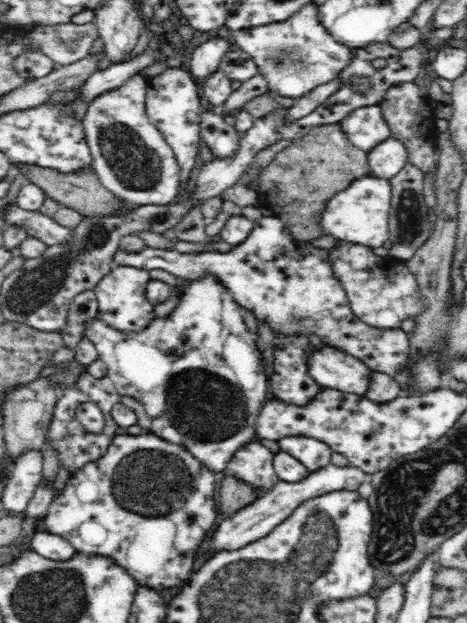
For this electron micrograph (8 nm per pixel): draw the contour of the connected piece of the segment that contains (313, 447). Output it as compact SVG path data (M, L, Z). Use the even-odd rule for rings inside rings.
M288 437L278 440L281 451L298 459L309 472L314 472L330 464L332 450L328 444L309 437Z

